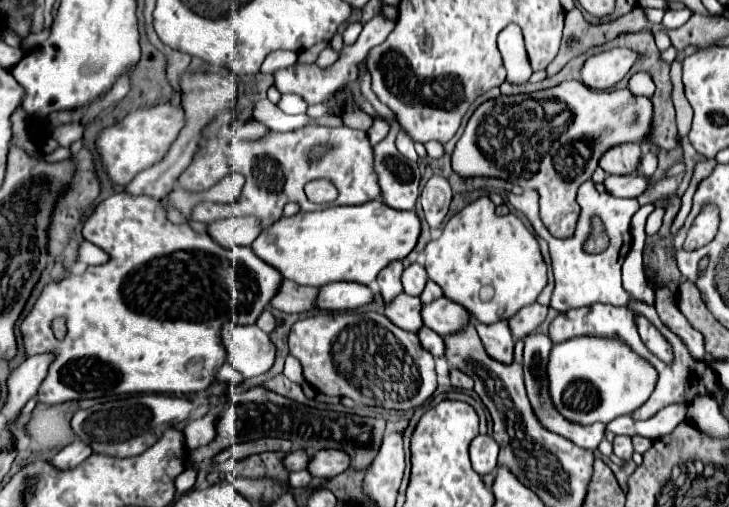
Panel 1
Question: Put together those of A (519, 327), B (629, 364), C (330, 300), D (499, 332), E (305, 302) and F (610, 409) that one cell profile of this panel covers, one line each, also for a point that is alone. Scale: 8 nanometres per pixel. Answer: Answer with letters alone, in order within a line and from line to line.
A
B F
C
D
E

